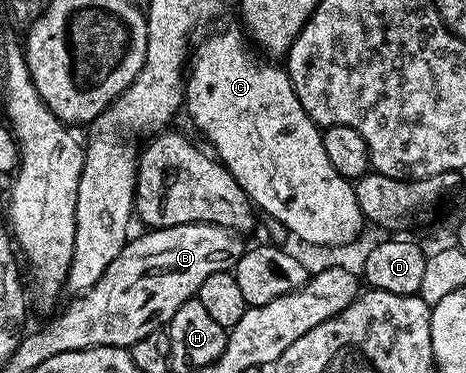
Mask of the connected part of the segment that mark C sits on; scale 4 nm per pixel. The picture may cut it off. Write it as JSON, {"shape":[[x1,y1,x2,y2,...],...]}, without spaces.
{"shape":[[241,28,226,29,223,33,214,33,211,37,206,37,202,42,195,44,192,49,192,60,188,65,188,76,186,79,186,96,184,98,185,112,190,112,190,117,194,120,194,125,210,140,209,148,216,154,217,160,221,161,226,169,240,183,240,187,250,196,259,210,262,209,270,217,275,217,284,228,290,233,295,233,302,241,307,241,310,245,350,245,362,233,364,218,360,211,360,203,356,199,356,191,353,184,347,181,332,167,328,160,328,154,324,152,324,143,322,142,323,130,314,124,313,119,306,114,300,99,296,99,296,91,292,87,292,79,289,72,281,64,273,65,265,56,258,57,257,48,250,49,251,42,247,34]]}

